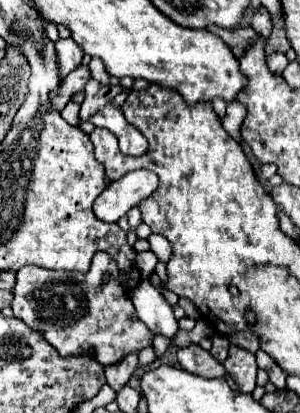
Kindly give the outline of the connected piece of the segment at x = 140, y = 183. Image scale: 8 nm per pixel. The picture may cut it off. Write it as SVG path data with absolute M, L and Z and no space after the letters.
M151 170L129 172L123 178L109 182L109 186L97 196L93 204L93 212L99 220L117 222L133 206L149 198L157 190L157 186L159 186L159 178Z

